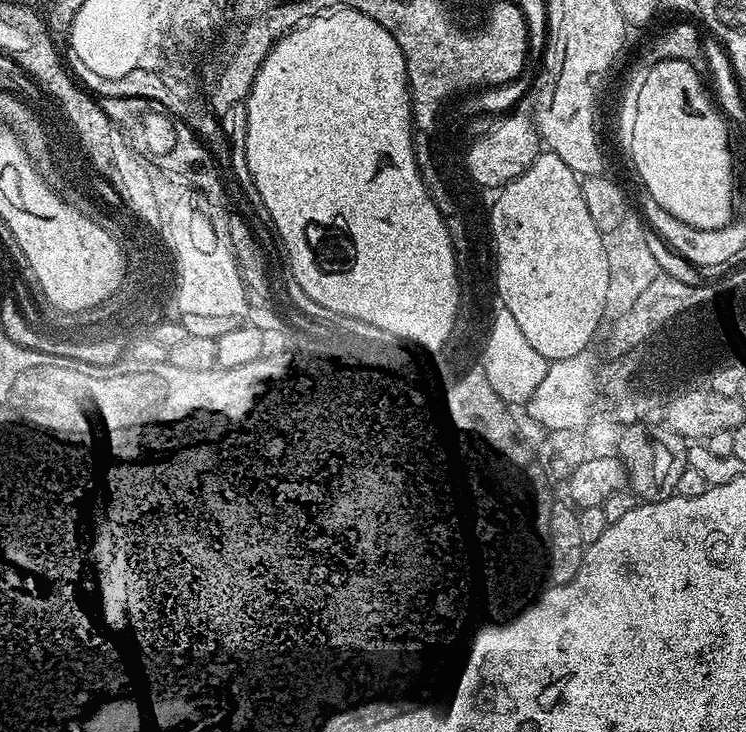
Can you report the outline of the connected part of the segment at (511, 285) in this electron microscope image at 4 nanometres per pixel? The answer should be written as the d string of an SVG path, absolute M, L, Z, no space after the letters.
M544 150L521 176L514 178L499 189L498 195L490 204L496 210L496 240L500 240L500 293L504 295L504 300L508 300L510 314L514 322L518 322L522 334L526 334L526 342L530 342L530 346L534 346L538 354L542 354L550 361L568 359L585 351L589 347L587 344L595 338L596 331L598 331L597 336L601 331L600 319L603 321L606 316L605 306L610 286L610 269L607 265L606 251L603 249L603 235L598 230L598 226L594 226L586 210L586 202L582 199L580 185L581 181L576 173L570 170L570 166L566 166L566 162L562 162L562 158L558 158L553 152Z

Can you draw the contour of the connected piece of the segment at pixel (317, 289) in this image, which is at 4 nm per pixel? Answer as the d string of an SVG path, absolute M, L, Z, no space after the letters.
M337 8L337 9L335 9L335 10L333 10L333 11L331 11L331 12L329 12L329 13L327 13L327 14L321 14L321 15L319 15L319 16L313 16L313 17L312 17L312 19L311 19L311 20L306 20L306 21L304 21L304 23L302 23L302 24L297 24L297 25L296 25L296 27L295 27L295 28L293 28L293 29L292 29L292 31L291 31L291 32L288 32L288 33L287 33L287 34L286 34L286 35L284 35L284 37L282 37L282 39L281 39L281 40L280 40L280 41L278 41L278 42L277 42L277 44L275 44L275 45L274 45L274 46L273 46L273 47L272 47L272 49L270 49L270 50L269 50L269 51L268 51L268 57L266 57L266 59L264 59L264 60L263 60L263 61L262 61L262 63L261 63L261 64L260 64L260 69L259 69L259 70L258 70L258 74L257 74L257 75L256 75L256 77L255 77L255 78L254 78L254 82L253 82L253 83L252 83L252 89L251 89L251 90L250 90L250 91L248 91L248 99L247 99L247 101L246 101L246 103L247 103L247 105L248 105L248 129L247 129L247 130L246 130L246 162L247 162L247 163L248 163L248 165L249 165L249 166L250 166L250 174L251 174L251 175L252 175L252 177L253 177L253 178L254 178L254 186L255 186L255 187L256 187L256 190L255 190L255 195L256 195L256 196L257 196L257 197L259 197L259 196L260 196L260 200L261 200L261 202L262 202L262 203L264 203L264 208L265 208L265 210L266 210L266 211L268 211L268 216L269 216L269 218L270 218L270 219L272 219L272 224L273 224L273 225L272 225L272 224L271 224L271 227L272 227L272 228L273 228L273 229L274 229L274 232L275 232L275 228L274 228L274 227L276 227L276 232L277 232L277 234L278 234L278 235L280 235L280 240L281 240L281 242L282 242L282 243L284 243L284 248L285 248L285 250L286 250L286 251L288 251L288 264L289 264L289 266L288 266L288 268L289 268L289 269L290 269L290 272L291 272L291 273L292 273L292 275L294 275L294 277L296 277L296 279L297 279L297 280L298 280L298 283L299 283L299 285L301 285L301 286L302 286L302 290L303 290L303 291L304 291L304 292L305 292L305 293L306 293L306 294L308 294L308 295L309 295L309 296L310 296L310 298L314 298L314 300L315 300L315 302L318 302L318 303L321 303L321 304L322 304L322 306L323 306L323 307L324 307L324 308L326 308L326 309L328 309L328 310L332 310L332 311L333 311L333 312L334 312L334 313L336 313L336 314L337 314L337 315L341 315L341 316L351 316L351 317L352 317L352 318L362 318L362 319L363 319L363 320L373 320L373 322L374 322L374 323L375 323L375 324L377 324L377 326L378 326L378 327L379 327L379 328L388 328L388 333L389 333L389 334L398 334L398 335L403 335L403 334L405 334L405 335L406 335L406 336L412 336L412 338L413 338L413 339L414 339L414 341L422 341L422 342L426 342L426 343L428 343L428 344L432 344L432 345L433 345L433 346L434 346L434 345L436 345L436 344L441 344L441 342L443 342L443 340L444 340L444 337L446 337L446 336L448 336L448 330L449 330L449 327L450 327L450 325L451 325L451 308L456 308L456 304L455 304L455 302L454 302L454 301L453 301L453 300L454 300L454 290L453 290L453 280L452 280L452 279L451 279L451 276L452 276L452 272L453 272L453 269L451 269L451 263L453 263L453 262L454 262L454 256L453 256L453 255L452 255L452 252L451 252L451 250L450 250L450 249L449 249L449 248L448 248L448 236L444 236L444 227L443 227L443 226L441 226L441 224L440 224L440 216L436 216L436 212L432 212L432 204L428 204L428 196L424 196L424 191L426 191L426 189L427 189L427 186L426 186L426 184L424 184L424 182L423 182L423 178L422 178L422 177L421 177L421 176L420 176L420 170L419 170L419 167L418 167L418 166L417 166L417 164L416 164L416 154L415 154L415 152L414 152L414 146L413 146L413 145L412 145L412 137L413 137L413 133L414 133L414 126L412 126L412 100L413 100L413 101L414 101L414 96L413 96L413 93L412 93L412 92L411 92L411 91L410 91L410 85L409 85L409 83L408 83L408 62L407 62L407 60L405 60L405 58L404 58L404 52L403 52L403 51L402 51L402 49L400 49L400 47L399 47L399 46L398 46L398 42L397 42L397 41L396 41L396 39L394 39L394 37L392 37L392 35L390 35L390 34L389 34L389 32L387 32L387 30L386 30L386 29L384 29L384 28L383 28L383 27L382 27L382 26L378 26L378 22L374 22L374 18L366 18L366 14L362 14L362 13L361 13L361 12L355 12L355 11L354 11L354 10L350 10L350 9L349 9L349 8Z

